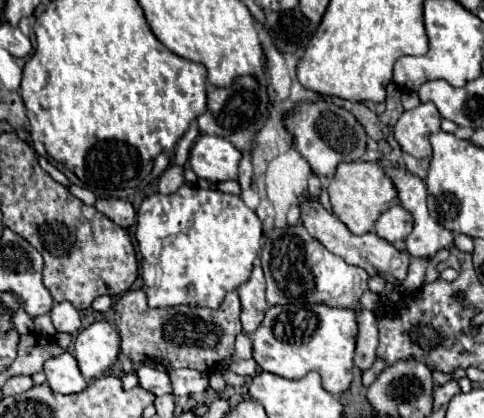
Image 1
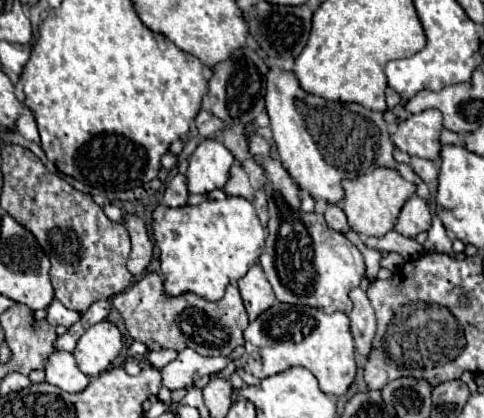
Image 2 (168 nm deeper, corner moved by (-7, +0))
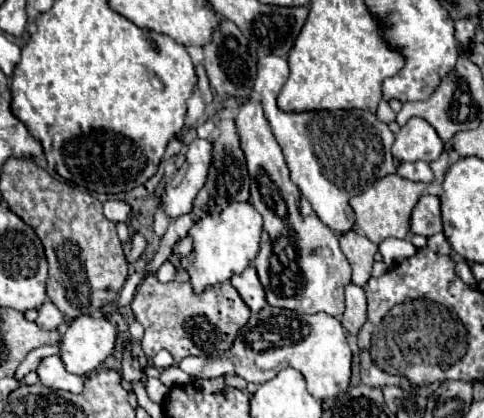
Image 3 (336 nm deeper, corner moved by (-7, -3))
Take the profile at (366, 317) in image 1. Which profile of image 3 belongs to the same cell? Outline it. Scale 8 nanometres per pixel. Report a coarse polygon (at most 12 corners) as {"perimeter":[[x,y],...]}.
{"perimeter":[[345,288],[343,328],[357,336],[367,322],[363,288]]}

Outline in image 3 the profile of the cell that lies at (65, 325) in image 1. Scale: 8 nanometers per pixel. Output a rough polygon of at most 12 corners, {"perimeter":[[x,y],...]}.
{"perimeter":[[47,300],[35,320],[43,330],[53,330],[69,318]]}

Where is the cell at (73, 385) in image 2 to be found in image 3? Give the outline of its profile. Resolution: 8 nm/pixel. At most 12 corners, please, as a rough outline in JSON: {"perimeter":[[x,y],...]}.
{"perimeter":[[59,356],[37,368],[43,386],[79,394],[83,378],[69,374]]}

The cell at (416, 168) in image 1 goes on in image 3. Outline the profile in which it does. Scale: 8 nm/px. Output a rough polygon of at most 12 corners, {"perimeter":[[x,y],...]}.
{"perimeter":[[403,162],[397,174],[411,182],[435,180],[427,162]]}

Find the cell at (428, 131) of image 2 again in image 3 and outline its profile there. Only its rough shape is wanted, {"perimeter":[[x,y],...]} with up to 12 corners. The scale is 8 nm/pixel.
{"perimeter":[[411,118],[391,154],[401,162],[433,162],[443,142],[423,118]]}

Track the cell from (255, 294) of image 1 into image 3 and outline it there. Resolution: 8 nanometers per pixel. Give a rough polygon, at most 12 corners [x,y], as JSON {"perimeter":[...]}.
{"perimeter":[[253,266],[233,276],[239,292],[251,314],[267,306],[263,286]]}

